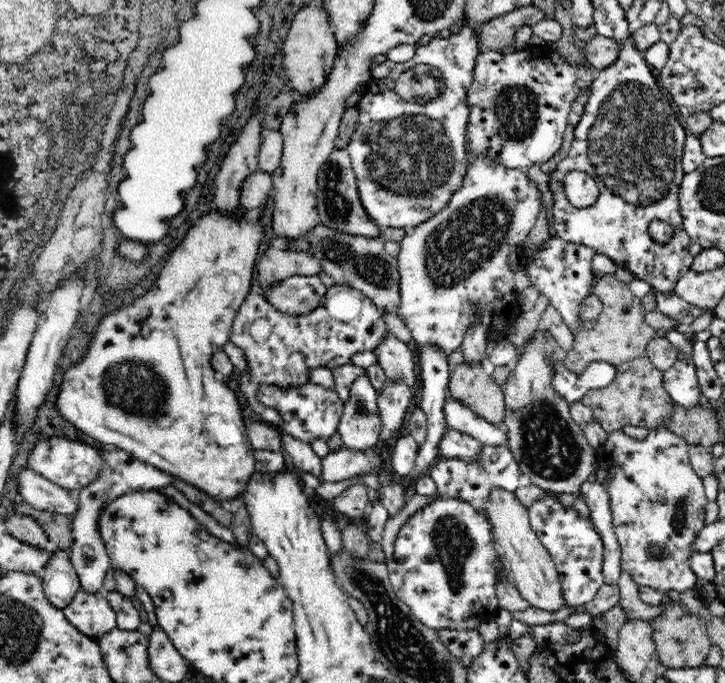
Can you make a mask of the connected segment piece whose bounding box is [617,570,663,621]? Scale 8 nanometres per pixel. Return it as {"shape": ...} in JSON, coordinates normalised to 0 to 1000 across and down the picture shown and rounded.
{"shape":[[[857,835],[857,843],[851,857],[855,862],[854,886],[865,896],[865,908],[897,908],[912,899],[912,886],[899,886],[887,881],[880,868],[881,855],[874,851],[872,843]]]}

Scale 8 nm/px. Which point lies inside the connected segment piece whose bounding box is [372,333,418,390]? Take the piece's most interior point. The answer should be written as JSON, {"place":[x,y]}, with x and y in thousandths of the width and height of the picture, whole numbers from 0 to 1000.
{"place":[548,527]}

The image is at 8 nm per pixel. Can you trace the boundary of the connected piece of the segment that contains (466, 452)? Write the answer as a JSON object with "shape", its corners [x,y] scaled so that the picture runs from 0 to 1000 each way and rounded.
{"shape":[[[621,628],[607,647],[607,668],[654,678],[665,663],[666,652],[646,635]]]}

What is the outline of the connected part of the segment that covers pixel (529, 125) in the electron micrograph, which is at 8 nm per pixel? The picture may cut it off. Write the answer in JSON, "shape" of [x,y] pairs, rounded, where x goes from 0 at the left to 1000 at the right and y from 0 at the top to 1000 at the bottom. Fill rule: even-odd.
{"shape":[[[727,67],[709,76],[662,72],[651,104],[651,123],[647,124],[643,141],[647,170],[641,214],[648,233],[670,227],[679,237],[724,249],[737,240],[750,240],[775,217],[786,155],[803,132],[815,132],[818,117],[814,97],[807,92],[786,92],[756,67]]]}

